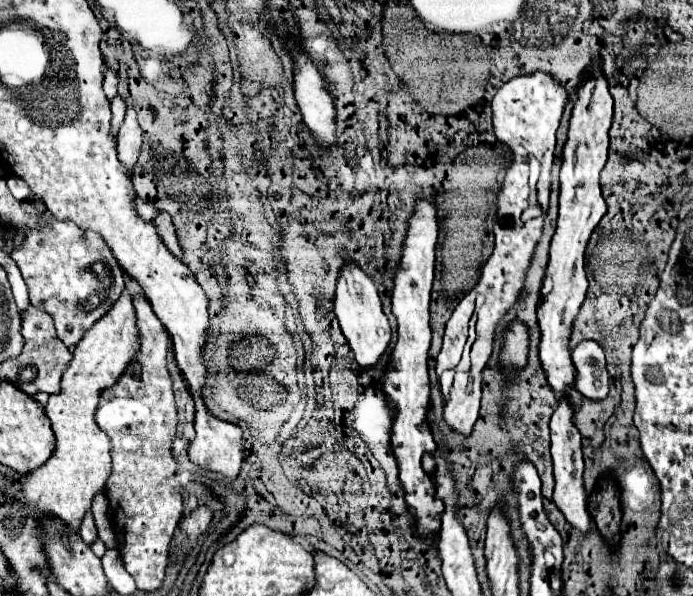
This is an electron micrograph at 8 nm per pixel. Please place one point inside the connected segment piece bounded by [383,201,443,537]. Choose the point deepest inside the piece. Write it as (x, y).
(406, 383)

